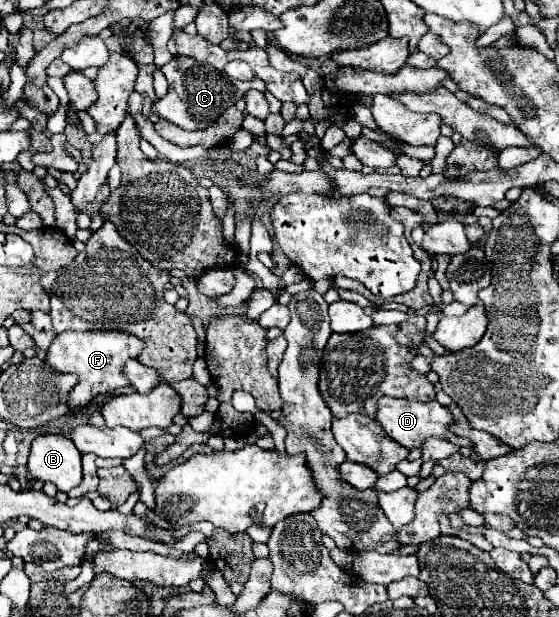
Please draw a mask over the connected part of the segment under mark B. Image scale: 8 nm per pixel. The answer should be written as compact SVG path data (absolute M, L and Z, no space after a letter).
M39 435L31 445L29 473L33 475L33 479L39 479L43 483L51 481L59 491L67 493L81 483L81 453L65 435Z

